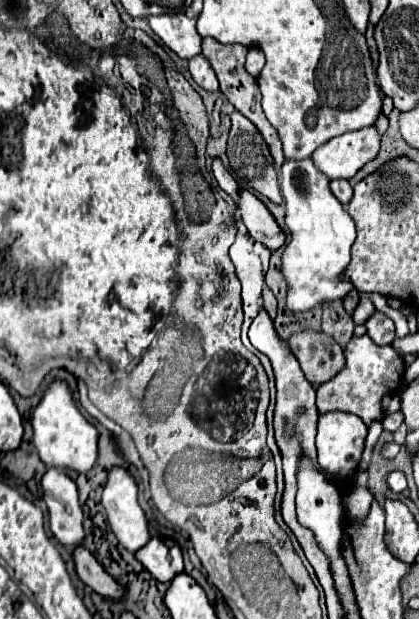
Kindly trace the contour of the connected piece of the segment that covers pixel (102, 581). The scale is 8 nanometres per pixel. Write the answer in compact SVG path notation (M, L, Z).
M84 545L74 549L74 561L76 561L78 577L98 595L110 601L120 601L124 597L122 585L104 571L104 567L94 559L94 555Z

